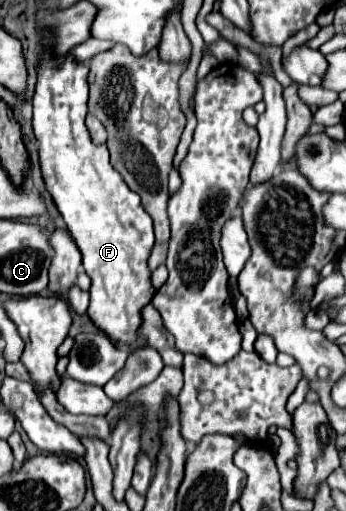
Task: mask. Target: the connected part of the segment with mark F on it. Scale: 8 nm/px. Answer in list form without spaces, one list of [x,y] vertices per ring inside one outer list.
[[[44,45],[38,55],[38,79],[32,105],[42,175],[82,253],[82,265],[92,279],[88,317],[116,347],[126,347],[130,353],[144,349],[148,341],[138,331],[144,323],[142,309],[156,293],[148,267],[148,257],[154,249],[154,227],[140,203],[140,195],[112,167],[108,147],[96,145],[88,137],[84,125],[88,115],[88,63],[76,61],[70,53],[54,55],[52,47]]]

